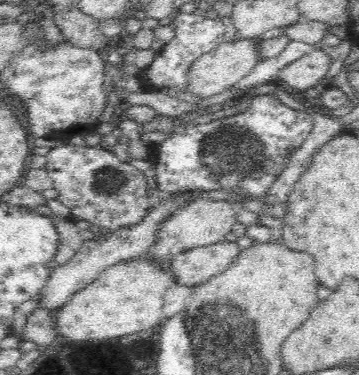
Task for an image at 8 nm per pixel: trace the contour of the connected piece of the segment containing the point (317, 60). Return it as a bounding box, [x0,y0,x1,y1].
[276,49,333,91]

